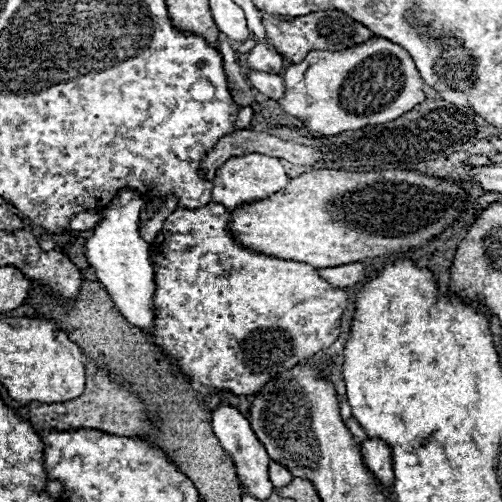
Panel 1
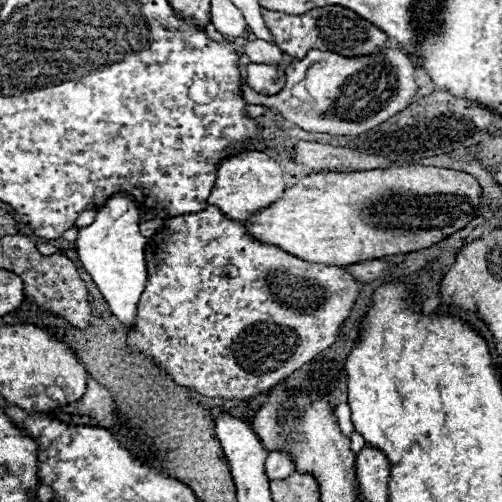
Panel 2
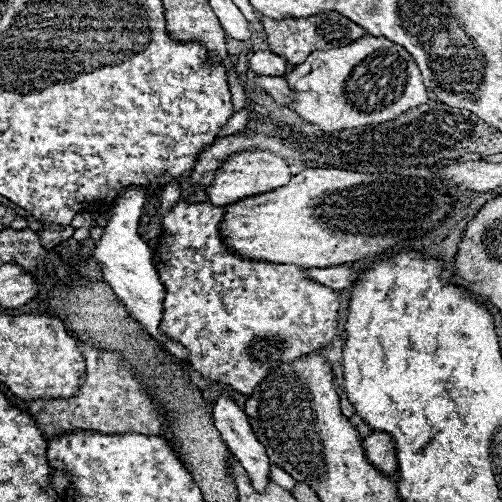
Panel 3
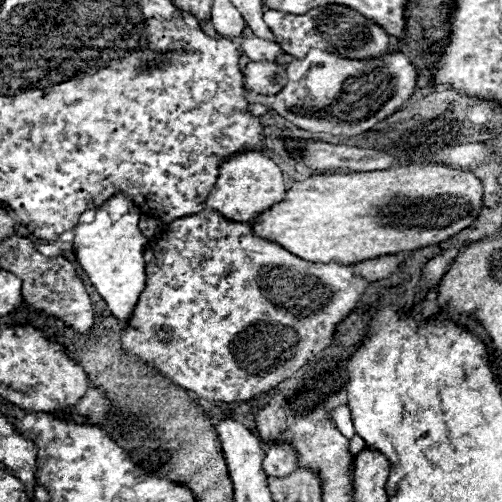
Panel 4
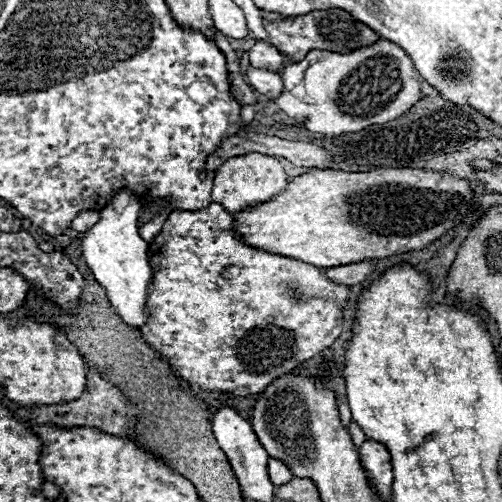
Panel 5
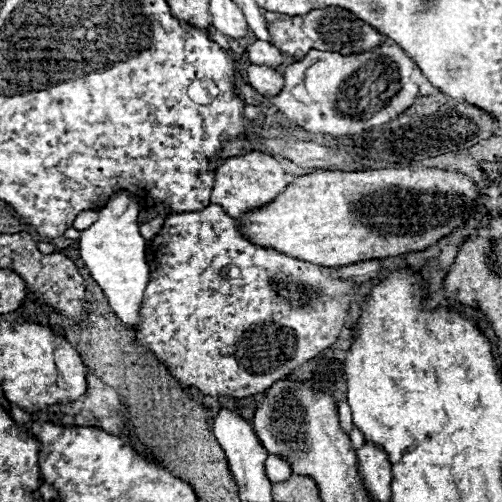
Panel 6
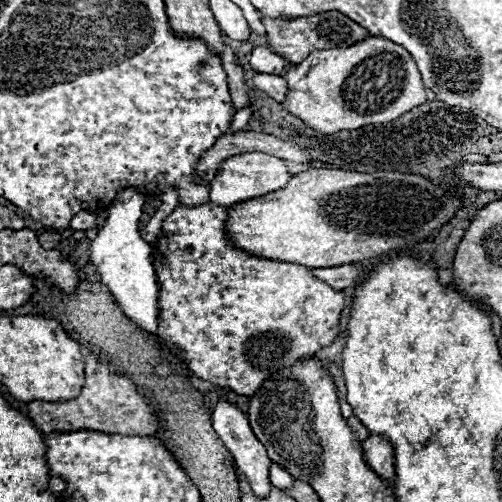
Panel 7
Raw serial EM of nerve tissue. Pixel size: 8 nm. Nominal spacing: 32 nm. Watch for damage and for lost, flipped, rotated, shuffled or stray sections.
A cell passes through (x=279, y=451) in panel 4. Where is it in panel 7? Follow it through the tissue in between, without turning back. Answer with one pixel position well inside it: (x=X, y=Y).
(x=280, y=477)

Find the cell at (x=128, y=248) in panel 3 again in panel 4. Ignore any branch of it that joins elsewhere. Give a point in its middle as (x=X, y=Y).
(x=111, y=253)

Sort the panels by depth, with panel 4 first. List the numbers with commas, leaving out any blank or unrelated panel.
4, 2, 6, 5, 1, 7, 3

